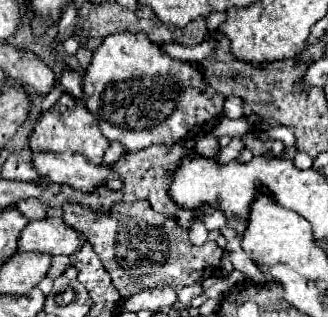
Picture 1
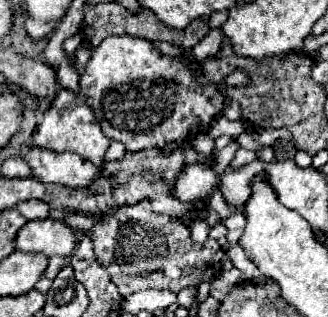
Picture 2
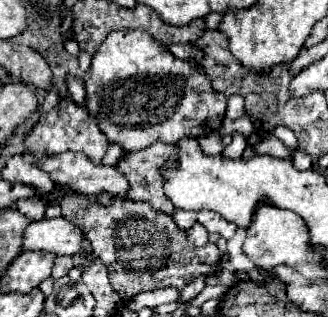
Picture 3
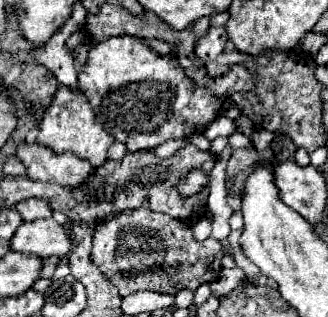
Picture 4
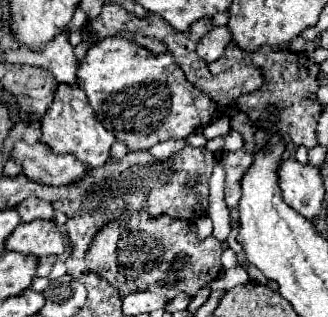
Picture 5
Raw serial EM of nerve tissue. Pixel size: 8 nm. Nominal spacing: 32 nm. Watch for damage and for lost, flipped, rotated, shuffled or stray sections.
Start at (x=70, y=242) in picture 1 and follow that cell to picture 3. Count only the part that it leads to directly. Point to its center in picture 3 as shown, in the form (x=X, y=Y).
(x=58, y=235)

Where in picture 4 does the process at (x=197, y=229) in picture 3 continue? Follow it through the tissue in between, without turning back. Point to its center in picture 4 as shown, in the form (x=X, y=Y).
(x=203, y=228)

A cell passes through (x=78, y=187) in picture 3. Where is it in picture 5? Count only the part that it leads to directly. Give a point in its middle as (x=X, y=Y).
(x=39, y=163)

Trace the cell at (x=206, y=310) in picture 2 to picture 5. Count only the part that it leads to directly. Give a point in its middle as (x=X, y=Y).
(x=203, y=313)

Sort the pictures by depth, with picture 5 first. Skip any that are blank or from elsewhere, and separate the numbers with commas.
5, 4, 2, 1, 3

